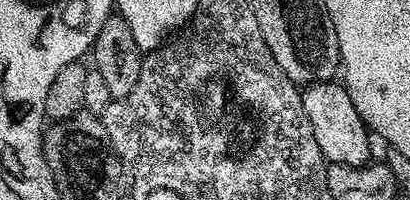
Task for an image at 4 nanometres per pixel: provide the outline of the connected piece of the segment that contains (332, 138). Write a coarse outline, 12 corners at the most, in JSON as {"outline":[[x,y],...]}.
{"outline":[[334,79],[301,90],[329,164],[365,165],[371,134]]}

